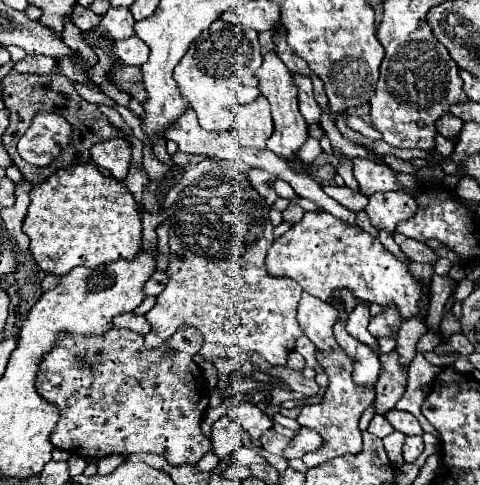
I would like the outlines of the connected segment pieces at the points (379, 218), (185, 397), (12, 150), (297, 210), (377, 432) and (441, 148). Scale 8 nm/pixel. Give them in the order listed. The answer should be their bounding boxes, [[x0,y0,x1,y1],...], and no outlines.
[[366,192,418,232],[36,328,212,466],[2,72,118,184],[282,202,304,224],[368,416,394,438],[435,134,455,159]]

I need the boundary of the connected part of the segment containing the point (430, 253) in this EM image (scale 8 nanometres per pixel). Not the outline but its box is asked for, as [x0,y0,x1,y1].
[394,232,438,264]

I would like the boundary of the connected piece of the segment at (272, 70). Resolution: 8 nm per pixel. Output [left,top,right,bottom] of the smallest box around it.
[256,52,320,176]

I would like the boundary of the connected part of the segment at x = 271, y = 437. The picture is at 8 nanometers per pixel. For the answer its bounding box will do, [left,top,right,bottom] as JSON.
[262,430,290,456]

